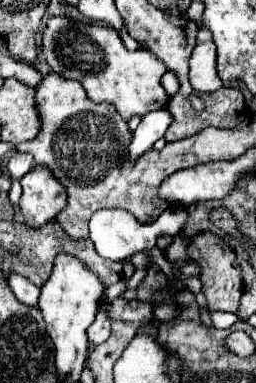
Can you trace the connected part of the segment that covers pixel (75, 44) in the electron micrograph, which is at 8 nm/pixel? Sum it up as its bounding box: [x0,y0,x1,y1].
[42,18,170,122]

